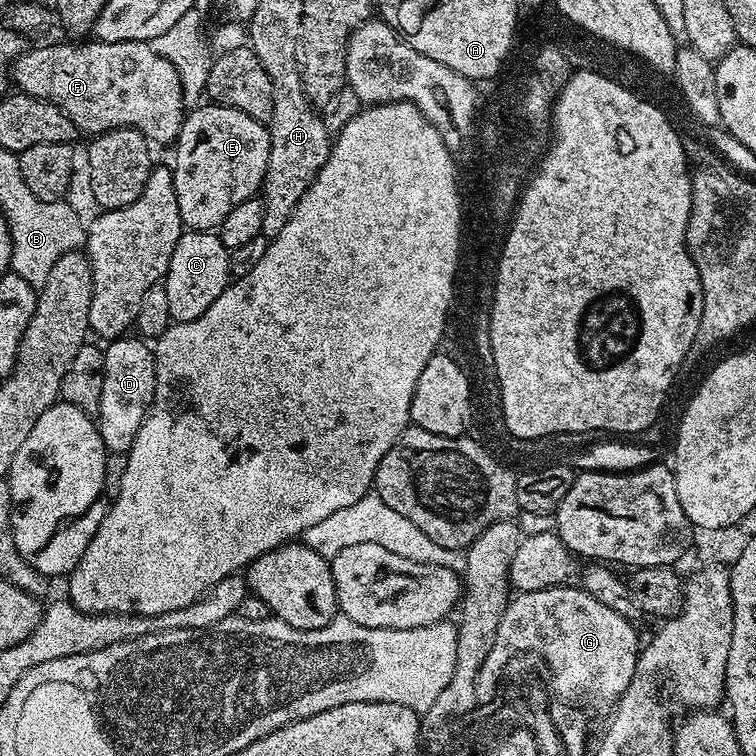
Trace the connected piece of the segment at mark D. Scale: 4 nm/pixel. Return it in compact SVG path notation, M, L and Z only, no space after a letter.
M116 338L104 348L104 377L98 427L105 449L109 453L128 453L142 426L144 416L152 405L156 389L156 358L143 339Z

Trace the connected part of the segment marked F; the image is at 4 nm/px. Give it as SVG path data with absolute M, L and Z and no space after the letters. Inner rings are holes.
M101 40L88 42L68 42L72 44L48 44L45 48L32 48L20 53L12 61L10 80L17 84L19 91L36 100L47 100L58 106L74 122L81 132L99 134L115 128L133 128L142 133L153 145L175 145L180 137L180 127L184 124L186 103L184 100L182 82L178 70L155 53L148 42L112 42L103 44Z

